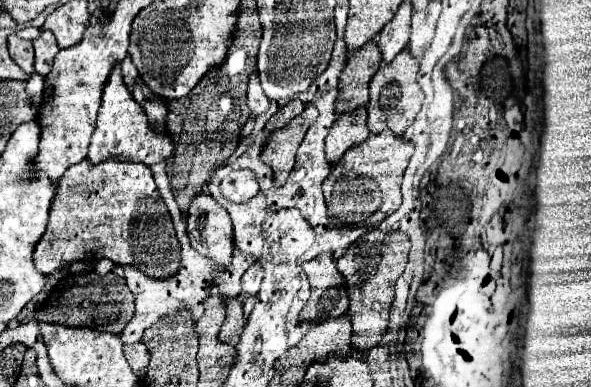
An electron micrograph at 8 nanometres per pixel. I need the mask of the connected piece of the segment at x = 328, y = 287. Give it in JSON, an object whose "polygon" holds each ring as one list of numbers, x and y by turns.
{"polygon":[[322,253,304,263,304,271,312,285,312,295,300,319,320,323,344,315,348,309,348,291,332,253]]}

